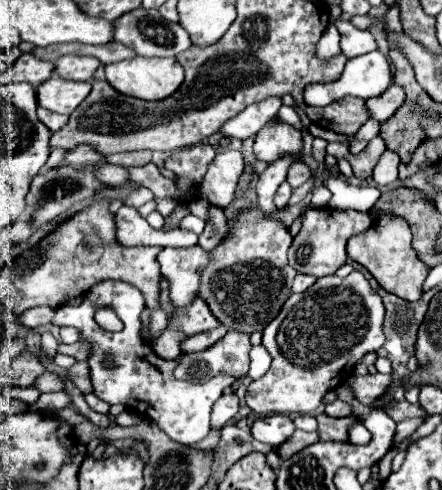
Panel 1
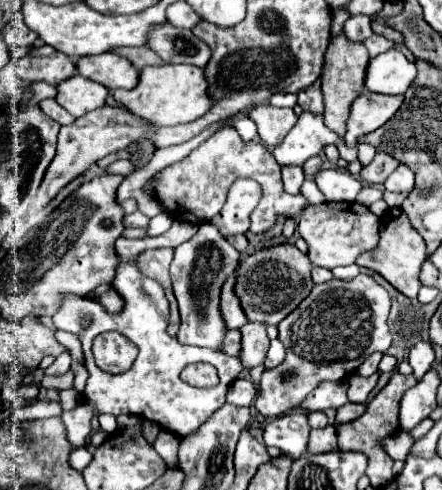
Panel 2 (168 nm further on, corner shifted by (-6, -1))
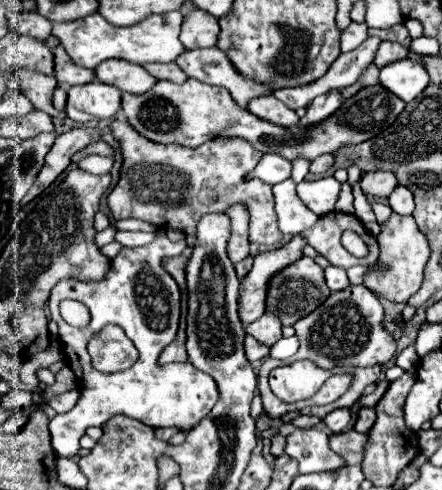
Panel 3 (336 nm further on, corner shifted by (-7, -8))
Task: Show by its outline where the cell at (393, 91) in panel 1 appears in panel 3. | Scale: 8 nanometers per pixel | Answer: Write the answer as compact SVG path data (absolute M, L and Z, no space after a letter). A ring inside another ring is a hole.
M187 78L183 84L173 84L167 80L159 80L155 88L151 88L145 94L123 94L121 108L127 116L127 122L145 138L159 142L159 144L181 144L189 148L197 148L203 142L227 134L227 136L241 136L253 144L259 152L267 154L279 154L287 160L293 160L297 156L303 158L317 158L327 152L335 152L339 146L359 144L365 140L371 140L379 132L383 132L405 108L405 102L399 100L395 94L387 92L385 88L369 86L345 100L345 104L329 118L325 124L303 128L295 126L291 130L285 130L281 126L269 124L257 116L253 116L249 110L241 110L235 106L231 94L225 88L217 88L211 84L203 84L195 78Z

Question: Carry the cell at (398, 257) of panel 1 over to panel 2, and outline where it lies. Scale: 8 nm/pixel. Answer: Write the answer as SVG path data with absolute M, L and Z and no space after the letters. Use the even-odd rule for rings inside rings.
M394 207L394 209L388 209L380 217L380 243L378 243L378 247L372 249L370 253L362 253L356 259L356 265L380 273L394 289L398 289L400 293L404 293L410 299L416 299L418 289L422 287L418 275L420 275L420 265L424 259L426 259L426 243L422 241L420 233L410 225L410 219L406 217L406 213L400 207Z

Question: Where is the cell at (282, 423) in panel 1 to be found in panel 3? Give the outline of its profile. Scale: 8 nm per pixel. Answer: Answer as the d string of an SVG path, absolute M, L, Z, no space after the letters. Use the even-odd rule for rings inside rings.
M297 428L285 440L285 454L299 462L301 474L329 472L345 464L339 454L331 452L327 444L327 432L321 432L317 428Z

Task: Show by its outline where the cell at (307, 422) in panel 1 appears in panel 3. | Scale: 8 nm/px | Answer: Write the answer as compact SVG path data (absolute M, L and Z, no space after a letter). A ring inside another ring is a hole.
M333 410L323 418L323 424L329 428L329 432L337 434L349 426L349 420L351 420L349 410Z

